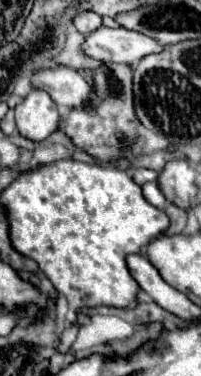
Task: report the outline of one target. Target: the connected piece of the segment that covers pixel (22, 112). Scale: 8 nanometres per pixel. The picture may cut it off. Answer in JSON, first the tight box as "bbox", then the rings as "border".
{"bbox":[16,89,60,141],"border":[[[32,89],[16,107],[16,127],[30,141],[44,141],[60,125],[60,113],[46,91]]]}

